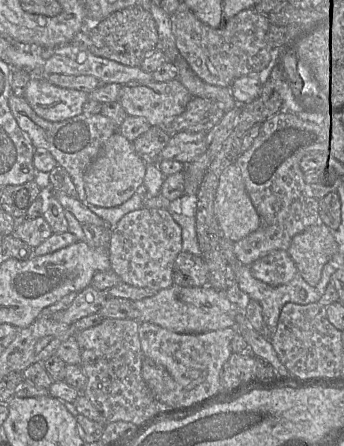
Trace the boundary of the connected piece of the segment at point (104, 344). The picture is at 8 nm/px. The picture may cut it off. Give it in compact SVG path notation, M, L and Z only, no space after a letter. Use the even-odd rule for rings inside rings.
M106 318L104 319L100 324L97 326L94 326L92 328L83 330L79 333L77 333L76 339L79 345L80 353L81 353L81 367L87 377L87 384L83 392L80 392L81 394L84 394L90 402L94 405L94 407L104 416L107 423L111 422L117 422L117 421L125 421L135 424L135 429L138 429L146 422L150 421L157 413L157 410L159 408L159 402L154 397L153 393L143 380L141 369L142 369L142 361L143 361L143 352L141 349L140 339L139 339L139 322L134 319L110 319Z

